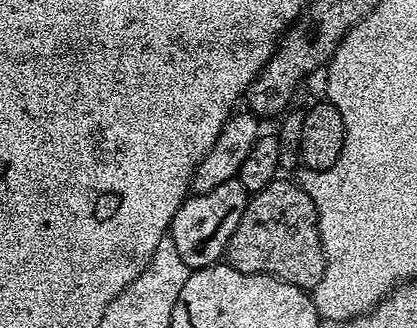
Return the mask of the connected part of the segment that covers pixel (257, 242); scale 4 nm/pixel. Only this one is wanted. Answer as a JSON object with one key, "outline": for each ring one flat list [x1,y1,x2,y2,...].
{"outline":[[275,179,246,202,246,210,228,239,225,264,245,273,266,273,312,291,324,279,326,256,318,230,318,212,312,199,290,179]]}

